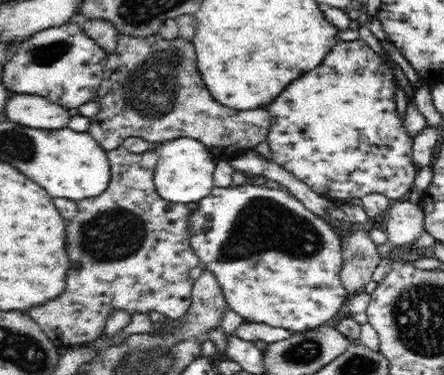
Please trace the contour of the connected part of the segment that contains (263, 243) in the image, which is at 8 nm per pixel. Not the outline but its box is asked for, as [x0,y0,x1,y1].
[190,183,348,333]

